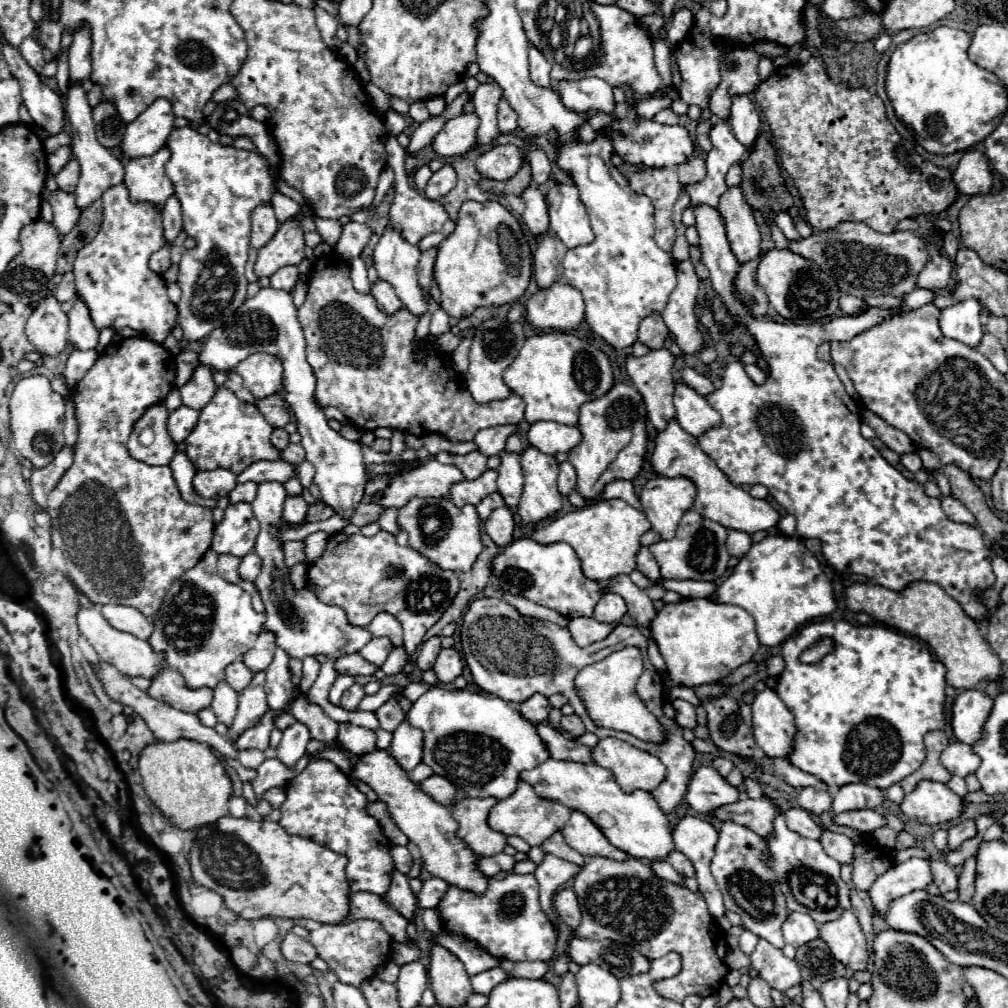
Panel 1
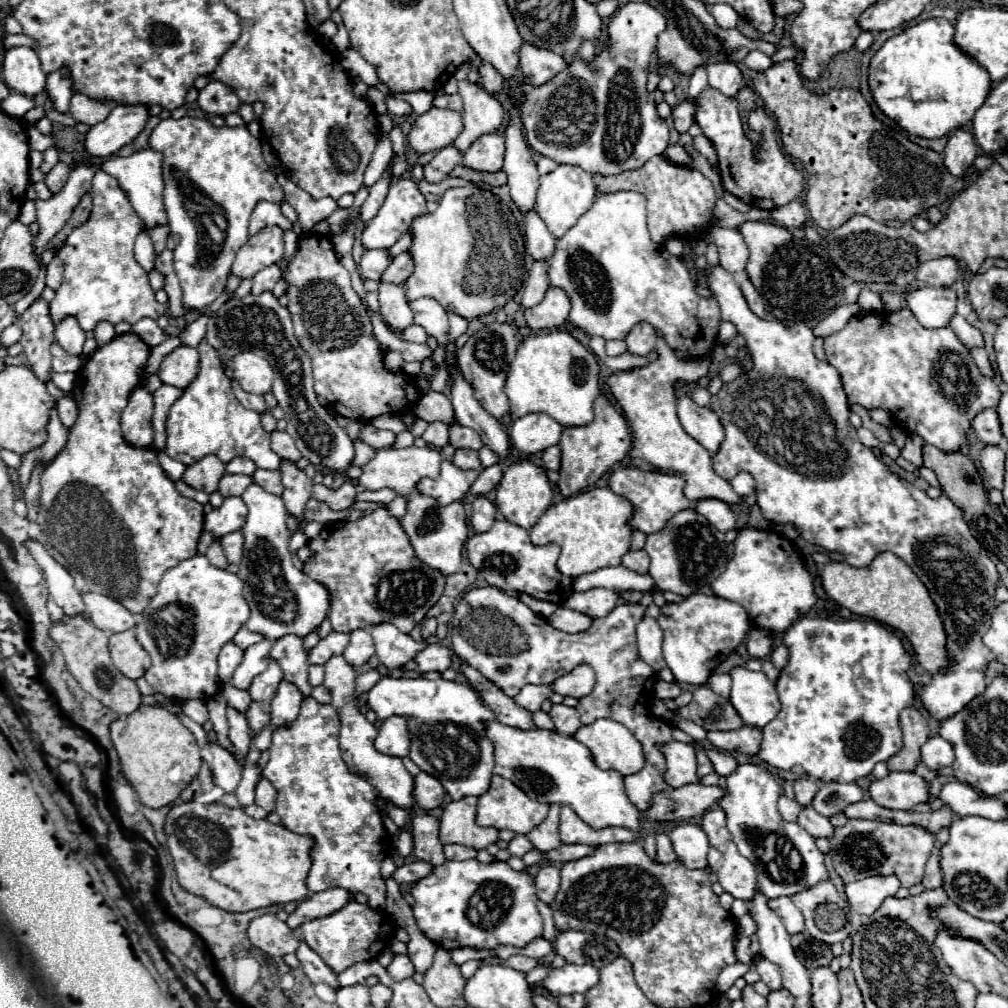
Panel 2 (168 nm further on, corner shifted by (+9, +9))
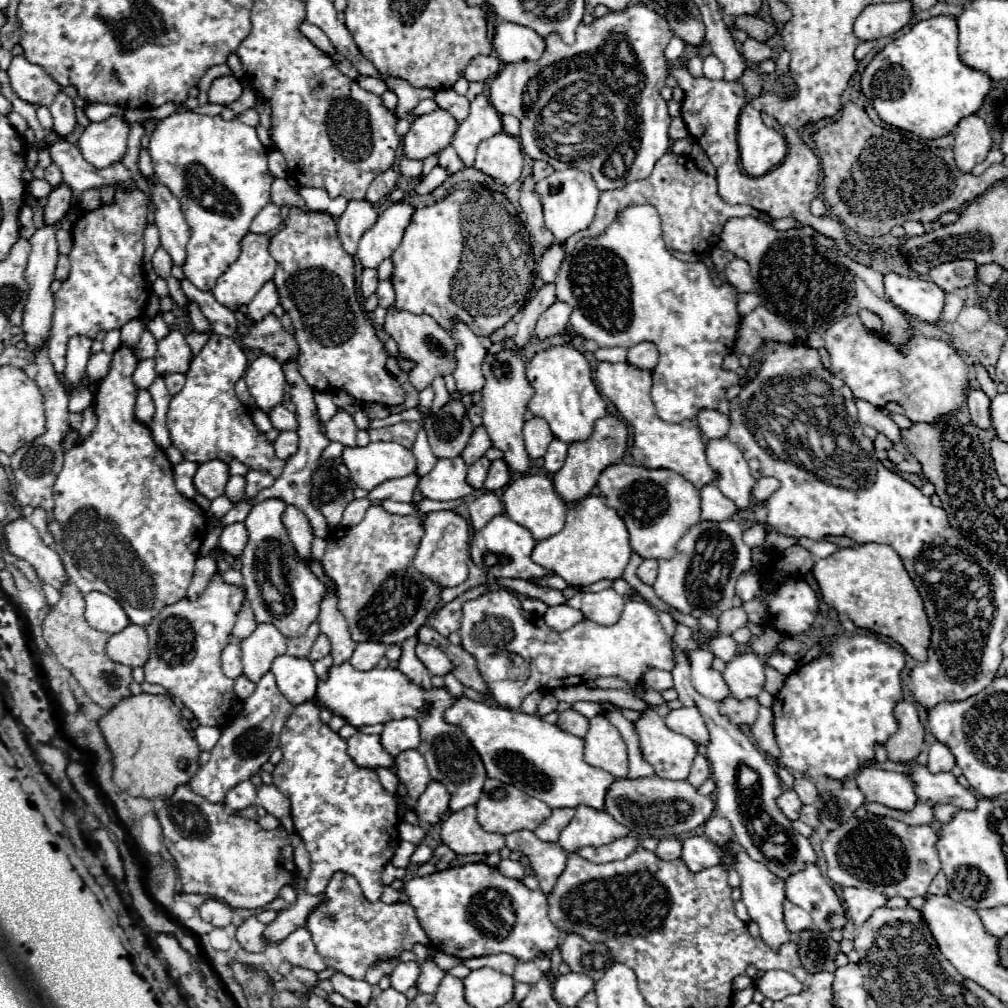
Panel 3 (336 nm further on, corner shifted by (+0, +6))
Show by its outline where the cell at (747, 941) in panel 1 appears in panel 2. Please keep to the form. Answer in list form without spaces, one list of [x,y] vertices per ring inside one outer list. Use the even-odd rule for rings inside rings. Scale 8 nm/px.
[[[739,935],[737,937],[737,941],[735,941],[735,955],[737,955],[737,961],[741,961],[741,963],[749,963],[753,959],[751,939],[747,935]]]

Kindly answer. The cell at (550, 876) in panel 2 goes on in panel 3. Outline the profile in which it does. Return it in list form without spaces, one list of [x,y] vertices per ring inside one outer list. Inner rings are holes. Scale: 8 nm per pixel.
[[[516,830],[506,834],[506,846],[528,858],[534,876],[540,882],[540,890],[548,894],[554,888],[560,872],[564,870],[566,852],[554,842],[536,838],[536,834],[530,830]]]

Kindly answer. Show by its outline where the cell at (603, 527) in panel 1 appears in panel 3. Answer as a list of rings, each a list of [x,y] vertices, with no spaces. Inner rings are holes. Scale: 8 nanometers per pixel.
[[[586,496],[578,500],[566,518],[562,532],[538,542],[532,550],[532,560],[548,572],[558,574],[570,586],[590,586],[598,580],[616,580],[622,576],[632,548],[628,542],[628,530],[612,508],[600,500],[600,496]]]

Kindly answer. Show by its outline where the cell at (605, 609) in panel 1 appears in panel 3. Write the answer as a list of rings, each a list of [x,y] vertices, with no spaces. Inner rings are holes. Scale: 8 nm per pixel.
[[[606,588],[596,594],[574,594],[566,604],[580,610],[586,620],[592,620],[600,626],[612,626],[622,614],[624,598],[612,588]]]

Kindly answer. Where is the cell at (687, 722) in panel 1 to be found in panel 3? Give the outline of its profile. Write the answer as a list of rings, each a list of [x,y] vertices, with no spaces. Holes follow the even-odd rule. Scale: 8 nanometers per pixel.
[[[648,668],[642,676],[642,684],[654,688],[654,690],[666,690],[672,688],[672,674],[666,670],[658,670],[658,668]]]

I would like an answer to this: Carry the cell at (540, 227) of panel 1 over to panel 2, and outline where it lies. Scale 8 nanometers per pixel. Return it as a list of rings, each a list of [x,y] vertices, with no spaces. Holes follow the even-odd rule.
[[[537,211],[525,213],[525,240],[527,241],[527,253],[533,259],[549,259],[555,251],[555,237],[549,233],[543,219],[537,215]]]

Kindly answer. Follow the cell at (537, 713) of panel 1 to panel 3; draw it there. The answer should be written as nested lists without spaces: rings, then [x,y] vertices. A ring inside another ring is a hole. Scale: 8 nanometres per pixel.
[[[546,694],[546,696],[542,698],[542,702],[538,704],[538,714],[540,714],[540,716],[546,716],[548,712],[554,712],[556,706],[558,706],[558,700],[556,700],[554,696]]]

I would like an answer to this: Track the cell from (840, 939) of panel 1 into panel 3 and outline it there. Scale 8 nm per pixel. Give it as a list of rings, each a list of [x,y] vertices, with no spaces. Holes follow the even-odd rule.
[[[806,864],[804,870],[788,876],[784,884],[786,898],[804,908],[820,932],[828,932],[830,928],[840,930],[846,924],[842,900],[834,894],[814,864]]]

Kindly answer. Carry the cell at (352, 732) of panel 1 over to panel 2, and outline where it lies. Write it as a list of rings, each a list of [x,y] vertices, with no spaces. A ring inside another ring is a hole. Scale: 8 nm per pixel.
[[[307,697],[301,705],[301,713],[295,725],[287,729],[273,731],[273,743],[269,747],[269,761],[263,767],[263,777],[267,777],[273,787],[277,789],[277,805],[275,811],[281,817],[283,825],[301,835],[315,837],[315,849],[311,851],[313,867],[307,877],[307,887],[317,893],[331,887],[345,887],[351,891],[361,891],[367,897],[367,905],[371,909],[385,909],[387,891],[385,879],[381,877],[381,861],[389,855],[391,837],[383,827],[381,813],[373,805],[377,793],[371,785],[363,779],[353,775],[341,759],[339,751],[339,715],[335,713],[333,705],[321,705],[313,697]]]

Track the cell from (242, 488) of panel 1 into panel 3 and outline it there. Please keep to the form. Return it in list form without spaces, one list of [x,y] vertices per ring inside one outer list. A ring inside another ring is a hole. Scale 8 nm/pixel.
[[[230,476],[226,484],[226,498],[230,502],[238,502],[244,496],[244,476]]]

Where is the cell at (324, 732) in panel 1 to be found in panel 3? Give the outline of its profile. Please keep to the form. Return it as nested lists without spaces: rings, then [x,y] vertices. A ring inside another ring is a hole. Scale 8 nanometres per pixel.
[[[316,622],[310,624],[310,628],[306,630],[306,634],[288,640],[288,654],[292,654],[292,656],[304,656],[306,658],[308,656],[308,648],[312,648],[312,644],[314,644],[314,640],[316,640],[318,634],[320,634],[318,624]]]

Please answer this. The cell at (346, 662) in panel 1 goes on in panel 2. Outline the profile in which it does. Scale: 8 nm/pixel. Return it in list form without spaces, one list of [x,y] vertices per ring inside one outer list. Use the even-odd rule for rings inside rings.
[[[329,633],[325,639],[321,639],[317,643],[317,647],[309,653],[309,663],[317,663],[317,665],[325,665],[331,657],[341,655],[345,651],[345,647],[349,645],[349,635],[347,633]]]

